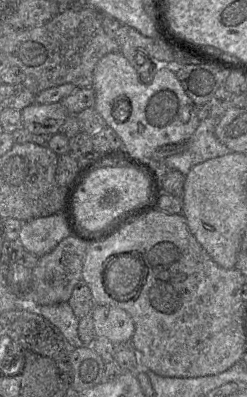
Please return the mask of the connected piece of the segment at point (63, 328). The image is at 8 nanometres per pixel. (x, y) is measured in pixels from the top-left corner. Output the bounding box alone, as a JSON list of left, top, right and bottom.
[25,302,84,348]

